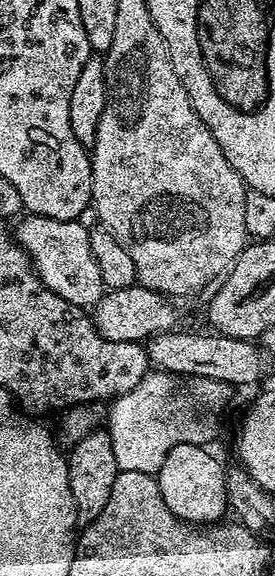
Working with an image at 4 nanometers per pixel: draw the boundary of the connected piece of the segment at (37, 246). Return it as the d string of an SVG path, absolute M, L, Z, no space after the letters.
M27 213L22 220L18 234L16 230L16 242L22 247L38 279L75 308L95 306L102 299L104 287L100 268L96 268L96 256L92 256L90 231L77 220L52 220L32 213Z

